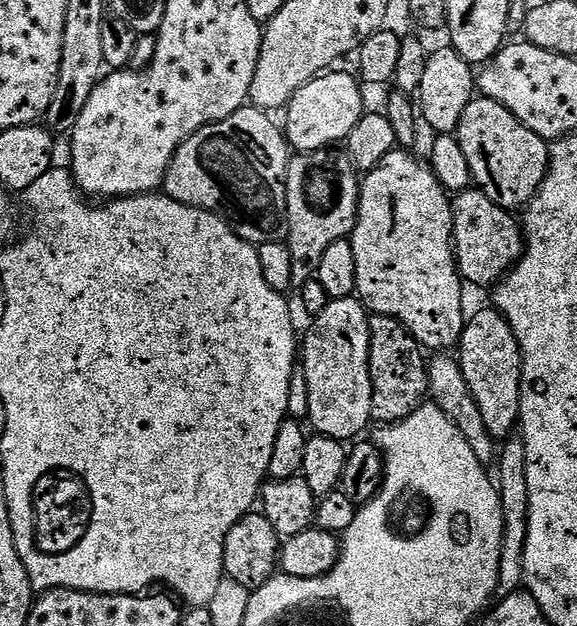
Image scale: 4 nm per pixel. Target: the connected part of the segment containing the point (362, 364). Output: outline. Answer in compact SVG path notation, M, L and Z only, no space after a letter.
M346 296L340 300L328 299L325 310L310 321L311 329L307 337L301 340L301 369L308 383L308 414L306 419L310 427L318 435L328 436L340 442L354 441L366 430L371 418L371 367L369 354L371 353L371 321L368 309L362 300L355 296Z

